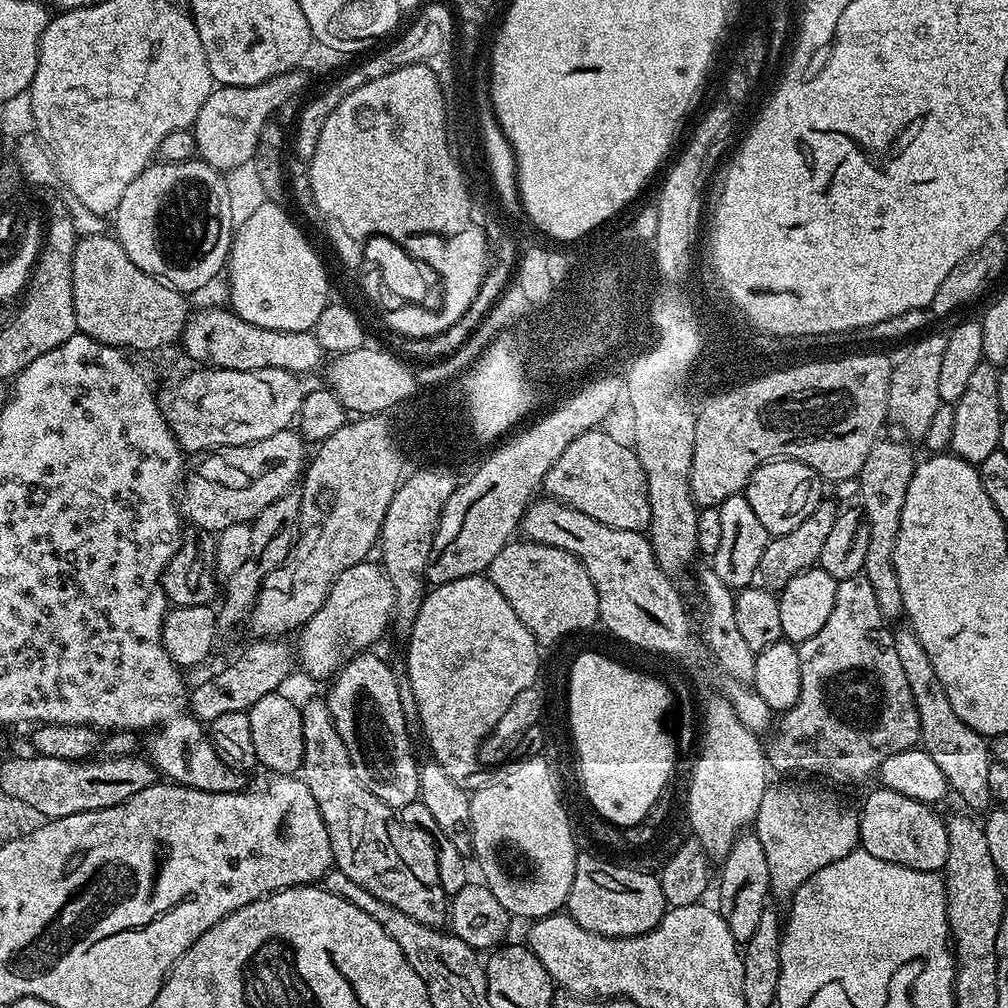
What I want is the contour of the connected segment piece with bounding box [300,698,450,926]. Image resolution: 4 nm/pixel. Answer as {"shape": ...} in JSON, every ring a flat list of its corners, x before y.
{"shape":[[325,699,304,702,300,713,303,736,300,774,326,823,335,867,380,901,394,906,394,910,402,910,402,914,410,914,410,918,423,924,443,925,450,900,438,881,435,837,401,822,395,809,360,783]]}

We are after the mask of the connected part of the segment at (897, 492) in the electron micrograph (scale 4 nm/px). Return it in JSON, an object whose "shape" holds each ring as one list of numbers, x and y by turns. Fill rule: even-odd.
{"shape":[[887,438,877,440,870,454,866,454,866,462,862,462,862,470,858,477,860,483,858,504,863,508,866,522,870,526,870,542,866,549,866,562,862,575,874,589,874,598,878,598,878,610,885,622,893,622,892,620,904,616,902,586,898,586,898,574,894,570,894,546,898,542,902,506,910,490,910,478,918,463,917,457,912,457,911,450,907,448,909,445,903,439,900,440,887,440]]}

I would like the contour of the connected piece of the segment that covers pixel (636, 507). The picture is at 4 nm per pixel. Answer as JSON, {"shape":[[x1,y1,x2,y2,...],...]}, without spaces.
{"shape":[[593,430,583,432,550,466,550,470,544,476,543,491,551,499,561,500,569,504,574,510,582,510,582,514,590,514,598,522,602,522,611,528,618,530,630,530,631,532,644,532,650,522,650,498,648,497,648,479,642,468,642,462,638,462,635,451,628,448,620,440,615,440,605,430]]}

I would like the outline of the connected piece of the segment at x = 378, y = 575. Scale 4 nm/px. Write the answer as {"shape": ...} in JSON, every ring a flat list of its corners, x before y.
{"shape":[[367,559,358,566,350,566,350,570,342,570,330,586,330,594,326,602,322,602,318,614,299,629,300,641,294,644,294,656,299,667,300,664,304,667,306,675,327,681,341,667,344,644,352,654,371,649,372,643,390,628,395,605,393,583,377,561]]}

